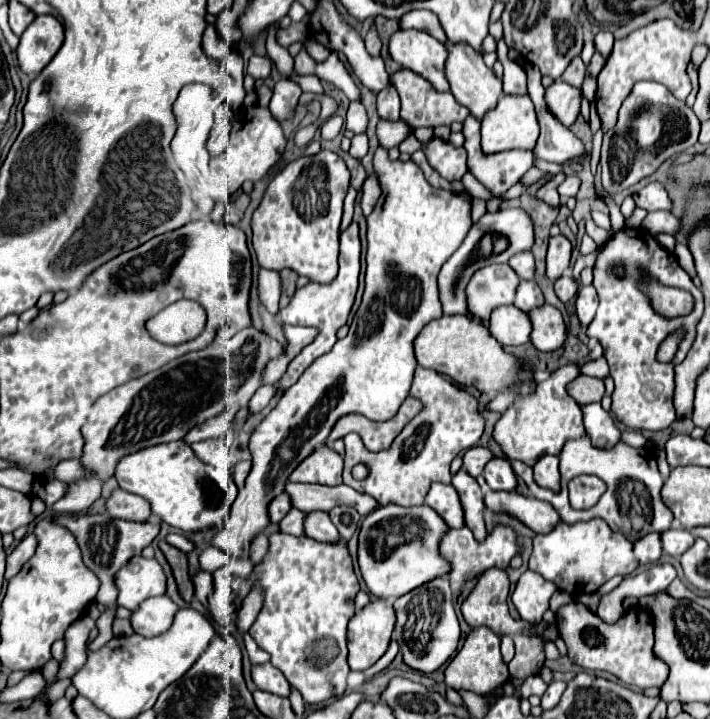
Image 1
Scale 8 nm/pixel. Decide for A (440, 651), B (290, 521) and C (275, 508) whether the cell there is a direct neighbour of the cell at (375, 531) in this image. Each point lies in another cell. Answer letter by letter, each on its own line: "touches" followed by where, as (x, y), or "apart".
A: touches (418, 586)
B: apart
C: apart

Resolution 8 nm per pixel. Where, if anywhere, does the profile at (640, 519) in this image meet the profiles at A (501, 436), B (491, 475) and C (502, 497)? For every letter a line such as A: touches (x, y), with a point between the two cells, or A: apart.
A: touches (569, 439)
B: touches (512, 468)
C: touches (548, 503)

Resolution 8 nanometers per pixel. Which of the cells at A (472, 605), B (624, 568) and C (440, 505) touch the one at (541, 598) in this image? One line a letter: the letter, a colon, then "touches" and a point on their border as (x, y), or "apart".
A: touches (529, 621)
B: touches (544, 577)
C: apart

